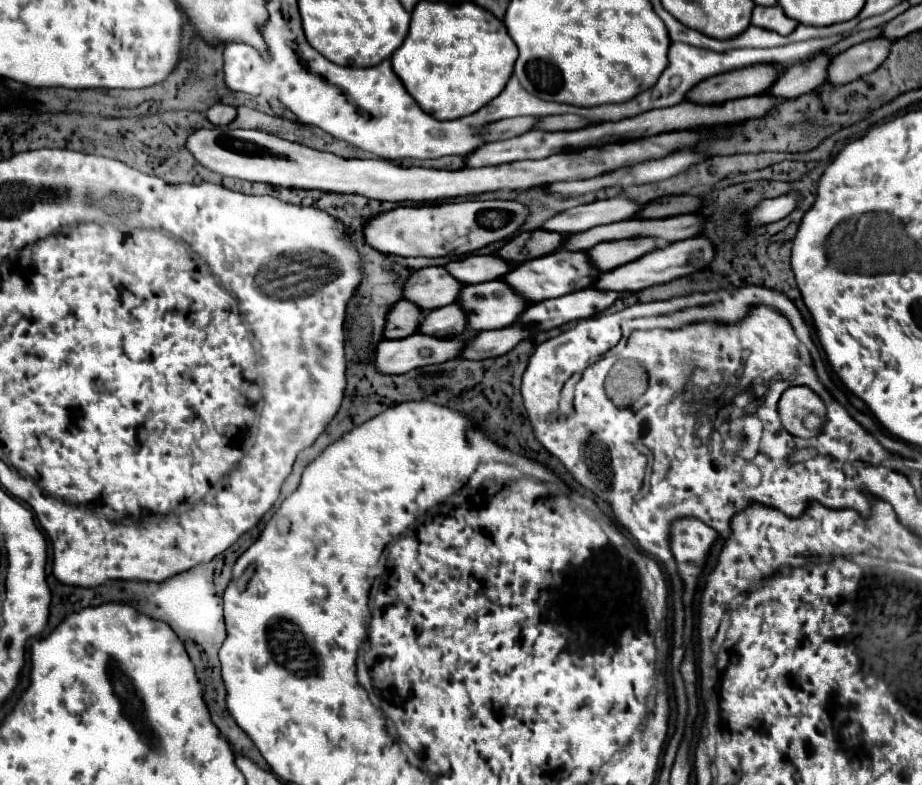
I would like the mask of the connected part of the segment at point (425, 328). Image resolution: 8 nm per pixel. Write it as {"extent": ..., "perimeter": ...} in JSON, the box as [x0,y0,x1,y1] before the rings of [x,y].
{"extent":[420,303,468,339],"perimeter":[[[452,303],[446,307],[438,307],[436,311],[428,311],[420,325],[420,333],[450,339],[466,331],[466,323],[468,323],[466,311],[460,305]]]}

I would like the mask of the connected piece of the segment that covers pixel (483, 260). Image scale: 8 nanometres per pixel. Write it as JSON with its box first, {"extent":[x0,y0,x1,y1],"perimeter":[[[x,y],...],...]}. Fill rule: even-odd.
{"extent":[446,255,512,283],"perimeter":[[[472,255],[472,257],[448,263],[446,269],[462,283],[494,281],[494,279],[500,279],[504,271],[512,271],[512,267],[508,267],[508,263],[500,263],[496,255]]]}

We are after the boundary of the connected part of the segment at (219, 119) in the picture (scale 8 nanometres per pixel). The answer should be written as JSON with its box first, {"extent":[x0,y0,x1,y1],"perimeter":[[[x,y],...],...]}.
{"extent":[206,103,236,127],"perimeter":[[[216,103],[206,111],[206,119],[214,125],[214,127],[224,127],[230,125],[236,119],[236,107],[232,105],[224,105],[224,103]]]}

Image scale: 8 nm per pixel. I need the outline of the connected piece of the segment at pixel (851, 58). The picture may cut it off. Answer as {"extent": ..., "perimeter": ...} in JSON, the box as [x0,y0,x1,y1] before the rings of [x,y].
{"extent":[828,37,892,85],"perimeter":[[[876,37],[864,43],[858,43],[850,47],[848,51],[840,53],[828,67],[828,81],[832,85],[842,85],[848,81],[854,81],[862,75],[868,75],[876,67],[880,67],[880,61],[884,61],[890,53],[892,39]]]}

